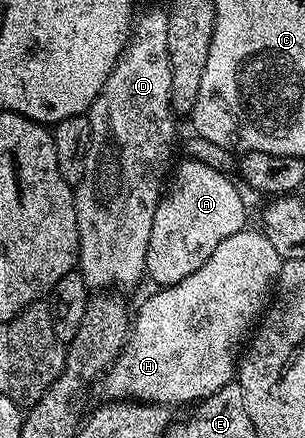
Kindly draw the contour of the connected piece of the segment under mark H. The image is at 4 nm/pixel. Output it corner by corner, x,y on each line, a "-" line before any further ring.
245,228
234,236
226,236
226,240
222,240
222,244
210,252
210,260
206,260
198,272
190,272
190,276
178,284
157,289
156,294
146,300
146,304
138,307
128,332
128,341
102,375
103,397
108,400
195,404
233,381
238,370
236,349
244,333
246,338
261,317
273,293
274,283
280,277
281,265
282,259
274,244
270,244
270,240
259,229

